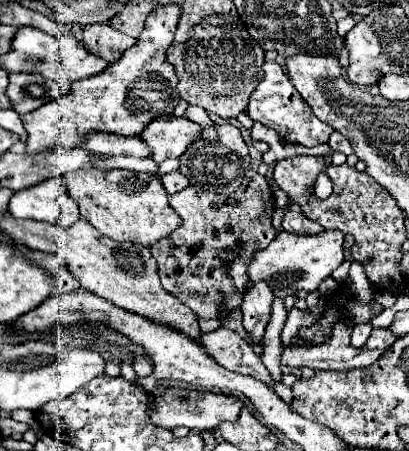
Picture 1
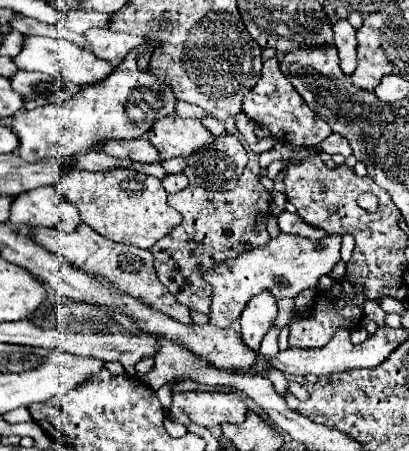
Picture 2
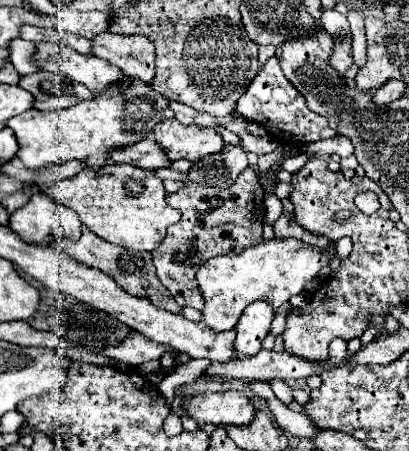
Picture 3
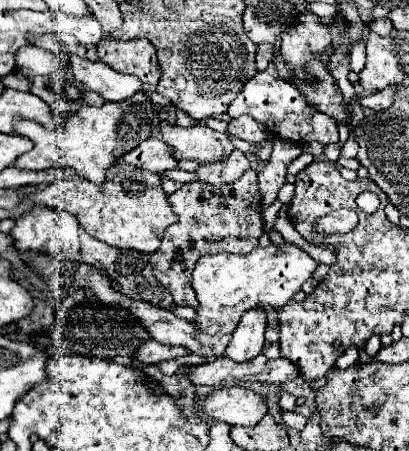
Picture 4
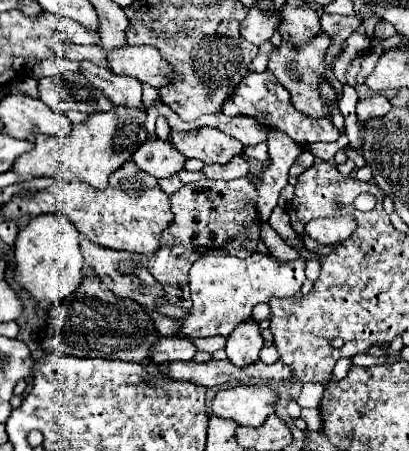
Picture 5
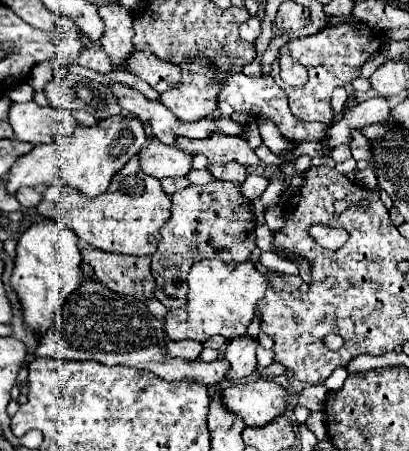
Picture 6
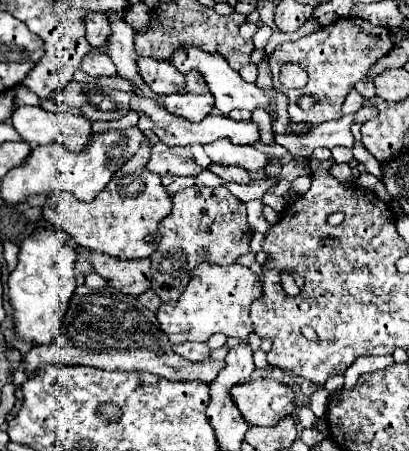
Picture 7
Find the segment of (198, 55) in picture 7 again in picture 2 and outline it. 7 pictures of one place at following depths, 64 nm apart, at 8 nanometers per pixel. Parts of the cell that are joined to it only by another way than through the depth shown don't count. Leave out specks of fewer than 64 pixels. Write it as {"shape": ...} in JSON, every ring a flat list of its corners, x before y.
{"shape":[[272,58,266,60,262,66,262,76,258,80,258,84,250,90,250,94,244,98,244,106,242,110,248,114,248,118,252,118,256,124,266,126,274,136,278,136,284,142,296,144,296,146,318,146,322,144,330,134,331,128,320,120,310,108,308,104,304,104,302,96,294,90,294,86,288,82,288,78,282,74,280,64]]}

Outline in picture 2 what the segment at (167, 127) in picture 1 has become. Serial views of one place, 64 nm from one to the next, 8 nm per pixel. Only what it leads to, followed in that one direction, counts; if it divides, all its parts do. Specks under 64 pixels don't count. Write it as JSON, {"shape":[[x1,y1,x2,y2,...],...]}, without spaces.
{"shape":[[166,116,156,120,148,130,148,140,160,152,160,160,190,156,202,146,210,144,214,136,196,118]]}

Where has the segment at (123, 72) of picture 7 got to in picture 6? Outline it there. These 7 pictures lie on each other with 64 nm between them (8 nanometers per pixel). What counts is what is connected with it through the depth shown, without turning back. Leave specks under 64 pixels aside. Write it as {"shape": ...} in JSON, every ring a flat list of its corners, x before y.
{"shape":[[98,4,98,14,106,26,100,44,104,52,110,56,112,64,122,64,122,60,134,50,132,14,120,4]]}

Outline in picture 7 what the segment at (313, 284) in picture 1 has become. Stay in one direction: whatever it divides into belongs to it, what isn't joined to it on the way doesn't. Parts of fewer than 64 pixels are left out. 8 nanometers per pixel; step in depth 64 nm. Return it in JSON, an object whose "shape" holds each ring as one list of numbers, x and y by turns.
{"shape":[[202,262,192,270,192,278,176,304,162,304,158,310,158,322,164,334,174,344,182,344,186,340,206,342,212,334,222,332,224,336,236,336,240,340,248,340,252,332,250,320,250,304,260,298,262,284,258,276,242,264,208,264]]}

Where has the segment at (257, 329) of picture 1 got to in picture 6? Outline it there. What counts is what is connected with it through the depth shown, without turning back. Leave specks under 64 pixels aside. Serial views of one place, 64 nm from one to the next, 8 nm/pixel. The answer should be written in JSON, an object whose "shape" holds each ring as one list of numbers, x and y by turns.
{"shape":[[248,334,234,336,232,340,228,340,224,358,230,362,232,368,226,380,232,380,232,378,238,380,252,374,252,370,256,368,256,348,258,348,258,340]]}

